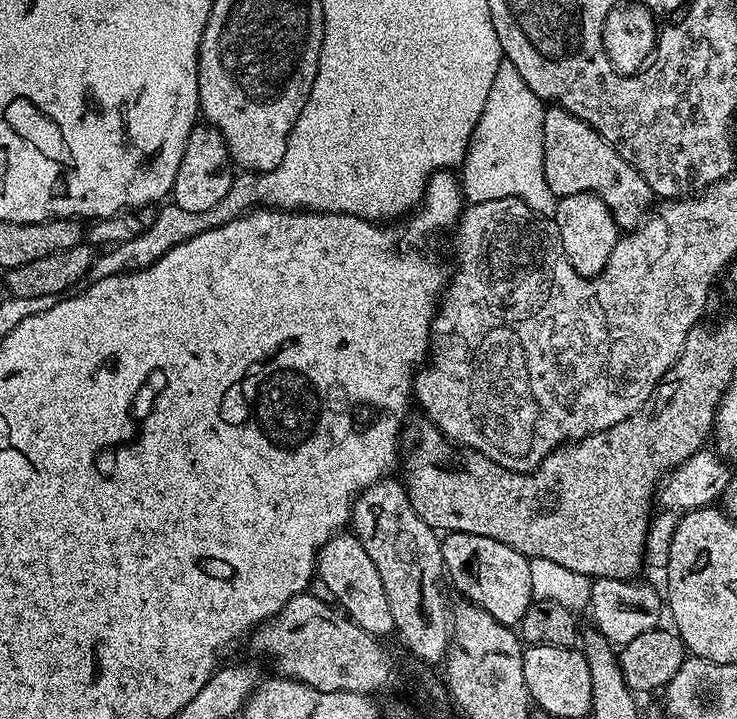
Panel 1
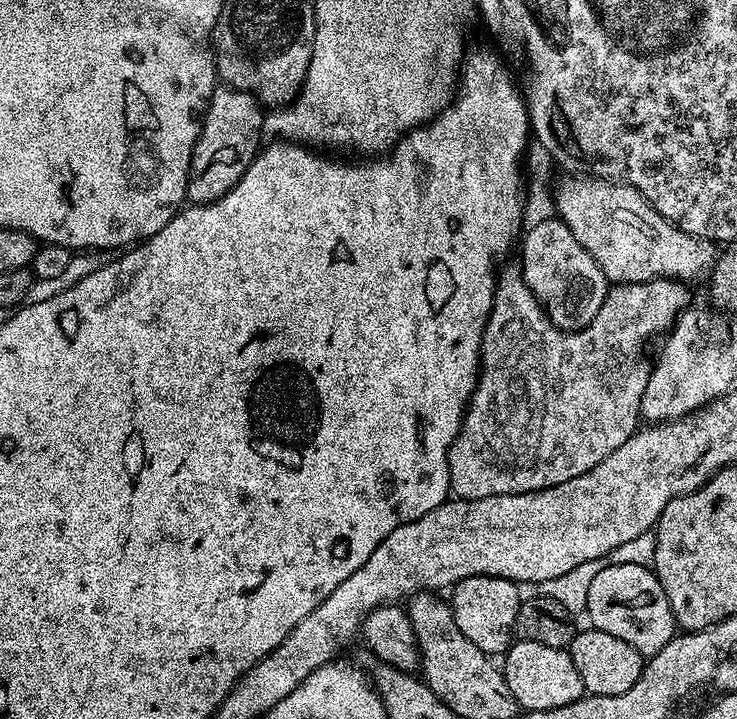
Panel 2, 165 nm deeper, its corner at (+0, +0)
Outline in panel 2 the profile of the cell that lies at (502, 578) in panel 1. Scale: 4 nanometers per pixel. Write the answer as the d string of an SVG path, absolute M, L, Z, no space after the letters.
M471 576L460 580L451 589L450 607L454 614L454 622L458 622L458 630L478 650L482 650L489 658L499 657L507 653L514 643L516 619L522 603L521 585L515 580L507 580L501 576Z

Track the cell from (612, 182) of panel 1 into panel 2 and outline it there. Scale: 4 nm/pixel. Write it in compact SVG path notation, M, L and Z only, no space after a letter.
M568 174L557 188L554 188L555 215L570 226L570 234L586 246L586 250L598 262L602 274L613 285L641 284L661 278L675 278L681 282L693 282L699 276L707 277L715 268L718 248L713 241L697 236L687 236L682 229L671 224L637 188L615 180L597 178L591 174Z

